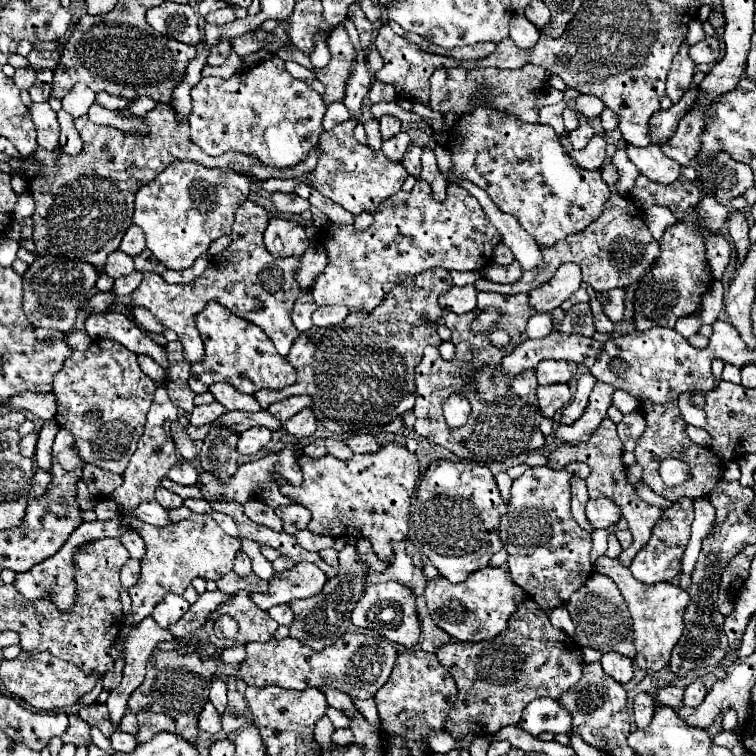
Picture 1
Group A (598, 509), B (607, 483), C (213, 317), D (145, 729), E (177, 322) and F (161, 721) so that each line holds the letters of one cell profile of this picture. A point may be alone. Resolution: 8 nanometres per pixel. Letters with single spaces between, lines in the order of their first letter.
A
B
C
D F
E

